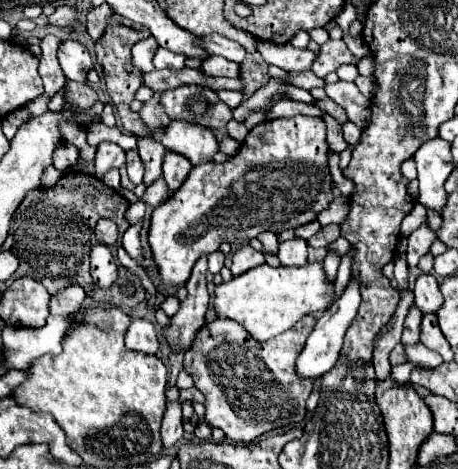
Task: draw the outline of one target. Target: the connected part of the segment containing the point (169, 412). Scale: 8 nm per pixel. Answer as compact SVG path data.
M172 401L168 403L168 409L164 413L164 421L162 421L162 443L164 447L172 447L176 441L180 441L184 435L182 429L182 409L180 409L180 401Z

